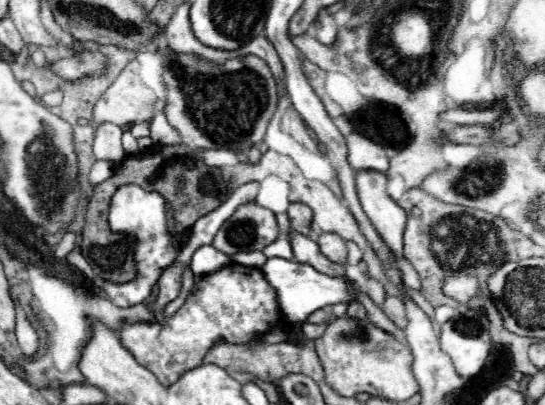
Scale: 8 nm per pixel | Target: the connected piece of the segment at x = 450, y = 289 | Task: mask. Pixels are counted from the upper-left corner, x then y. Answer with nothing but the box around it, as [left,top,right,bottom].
[442,273,480,303]

